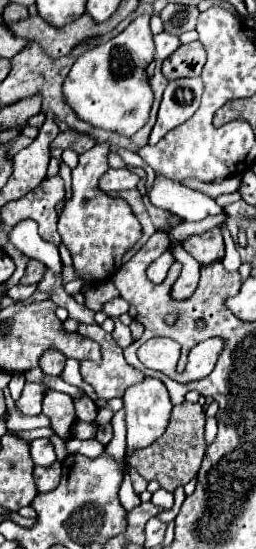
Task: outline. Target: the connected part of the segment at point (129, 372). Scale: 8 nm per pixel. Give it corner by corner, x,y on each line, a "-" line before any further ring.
79,324
79,332
95,342
101,342
101,364
81,362
81,376
93,386
99,400
121,398
129,386
143,382
143,372
125,362
123,350
99,324

